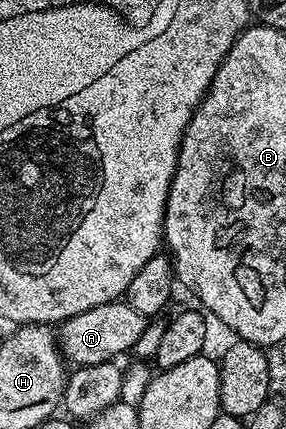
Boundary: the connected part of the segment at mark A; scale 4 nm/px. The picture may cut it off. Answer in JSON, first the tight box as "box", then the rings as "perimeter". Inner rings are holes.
{"box":[57,301,148,366],"perimeter":[[[124,301],[100,304],[79,315],[60,322],[57,329],[58,348],[65,359],[74,366],[95,366],[97,363],[120,358],[120,354],[130,352],[148,325],[148,318],[135,311]]]}

